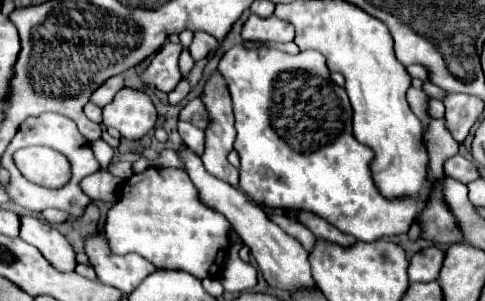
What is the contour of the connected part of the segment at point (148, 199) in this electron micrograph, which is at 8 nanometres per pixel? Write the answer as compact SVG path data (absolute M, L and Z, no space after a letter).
M151 167L129 178L119 202L109 208L103 230L111 252L135 252L157 268L185 270L199 280L215 278L221 272L229 248L229 222L203 204L187 172L175 168Z

